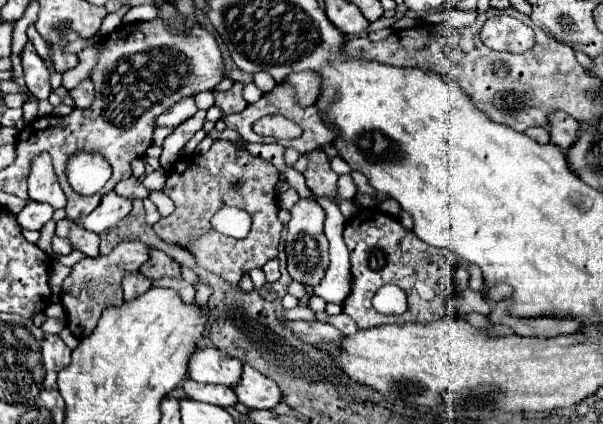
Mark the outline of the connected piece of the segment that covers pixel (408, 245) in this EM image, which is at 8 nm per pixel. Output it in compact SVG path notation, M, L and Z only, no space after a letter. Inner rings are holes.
M379 209L361 211L361 215L345 223L343 239L351 251L351 275L353 287L345 299L343 313L353 317L361 329L371 329L379 325L403 325L403 323L433 323L443 319L449 311L453 289L453 269L455 255L425 245L417 237L411 237L409 231L389 215ZM395 283L409 297L409 311L399 317L381 315L373 309L371 299L379 287Z

